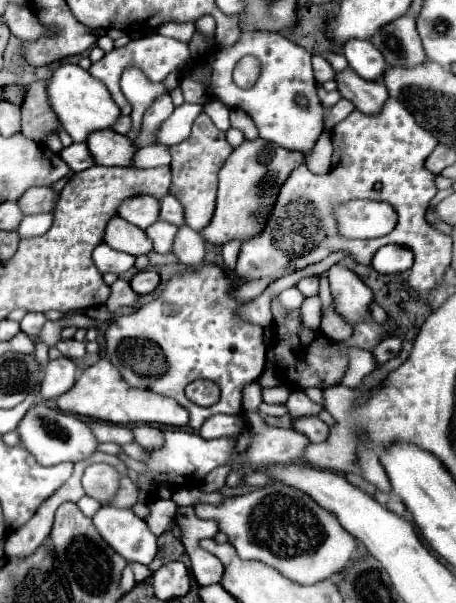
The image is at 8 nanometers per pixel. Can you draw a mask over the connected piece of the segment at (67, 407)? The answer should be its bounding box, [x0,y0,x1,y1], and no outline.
[57,360,189,426]

